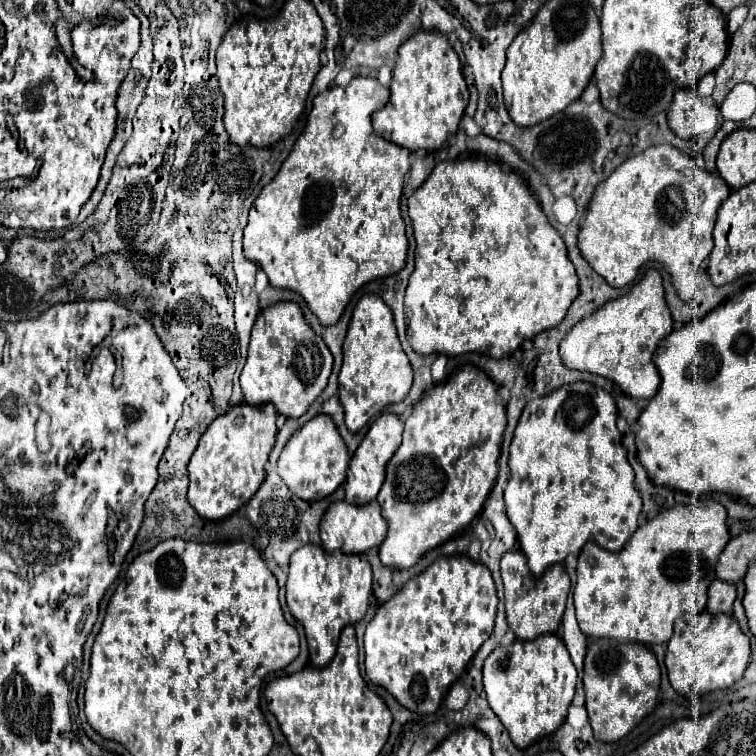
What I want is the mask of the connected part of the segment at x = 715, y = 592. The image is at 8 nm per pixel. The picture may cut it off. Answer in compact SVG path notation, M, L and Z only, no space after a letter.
M714 580L708 588L708 606L706 610L712 614L732 614L732 602L736 598L734 584L724 580Z

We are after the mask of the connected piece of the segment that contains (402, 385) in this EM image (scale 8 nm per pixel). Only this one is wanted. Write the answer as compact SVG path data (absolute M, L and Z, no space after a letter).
M364 296L352 312L350 328L344 340L344 364L338 382L344 422L350 432L358 432L388 404L404 400L412 386L412 368L400 346L392 310L380 296Z

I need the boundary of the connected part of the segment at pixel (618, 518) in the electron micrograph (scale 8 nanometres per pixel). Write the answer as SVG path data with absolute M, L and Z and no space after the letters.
M588 382L566 384L526 404L510 448L508 464L512 476L504 490L504 500L506 514L518 532L518 542L532 574L542 576L548 566L562 564L568 554L578 556L588 540L618 552L636 532L642 500L634 486L634 470L626 460L622 434L616 428L616 416L614 398Z

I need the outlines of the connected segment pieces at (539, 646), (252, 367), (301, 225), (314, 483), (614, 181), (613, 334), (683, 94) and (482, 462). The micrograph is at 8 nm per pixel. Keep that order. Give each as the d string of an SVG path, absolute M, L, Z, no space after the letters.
M544 632L534 640L514 640L510 646L498 646L484 662L484 690L514 746L526 748L536 738L556 732L566 720L576 690L576 668L560 636Z
M278 302L262 310L254 322L248 360L240 374L244 400L248 404L270 402L276 406L278 414L298 418L326 388L332 364L334 358L328 346L306 324L300 306L294 302Z
M354 76L352 82L346 84L346 86L334 86L330 90L326 90L326 92L320 92L314 98L314 106L312 106L312 112L308 116L308 124L306 124L304 132L302 132L302 136L298 136L298 140L296 140L290 156L284 160L280 172L274 176L272 182L268 182L262 188L262 192L254 200L254 204L250 208L250 214L248 214L248 224L244 226L244 256L246 256L246 260L258 264L268 274L270 286L298 292L306 300L310 312L318 318L318 322L322 326L334 326L340 320L346 304L350 302L352 294L360 286L364 286L370 280L376 280L376 278L392 276L392 274L400 272L406 266L408 238L406 238L406 224L404 224L402 214L400 214L400 196L402 196L406 172L410 168L410 164L408 164L410 152L406 148L400 148L398 144L392 144L392 142L384 140L382 136L376 136L376 132L372 128L372 114L376 110L384 108L388 104L388 100L390 100L390 90L386 86L382 86L372 76Z
M320 414L292 434L292 438L288 440L278 458L278 474L286 482L288 490L292 490L298 498L322 500L330 496L344 482L348 462L350 454L332 418L328 414Z
M670 144L650 146L644 152L622 162L604 182L596 186L578 232L580 254L608 284L612 284L612 288L630 284L638 276L640 266L644 266L646 262L660 262L672 276L678 298L688 302L700 288L700 262L704 262L712 252L712 230L716 212L728 196L728 184L718 174L700 170L688 154Z
M648 270L646 278L638 282L630 294L604 304L592 312L592 316L580 320L580 324L576 324L576 328L572 328L572 332L560 342L560 358L570 370L590 372L612 380L634 400L650 400L660 384L652 354L660 338L670 332L672 316L666 308L662 278L658 272Z
M694 88L680 89L668 108L668 124L670 130L684 140L712 134L718 128L718 108L706 104Z
M472 365L464 366L444 382L434 384L434 388L414 404L412 414L404 422L404 440L388 462L386 480L378 494L382 516L388 520L388 536L380 546L380 560L384 566L396 570L412 568L428 550L468 528L478 518L498 476L504 428L506 410L498 396L498 386L484 370Z

